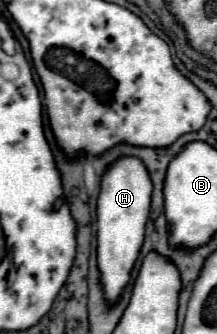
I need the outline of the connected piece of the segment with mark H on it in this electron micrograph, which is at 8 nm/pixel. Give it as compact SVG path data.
M136 157L118 159L102 177L96 215L98 225L96 261L98 271L102 273L102 289L106 289L106 301L110 301L110 305L114 305L118 297L122 297L122 291L130 281L130 273L140 255L140 247L144 243L144 229L150 215L150 195L152 195L150 175L144 163Z

